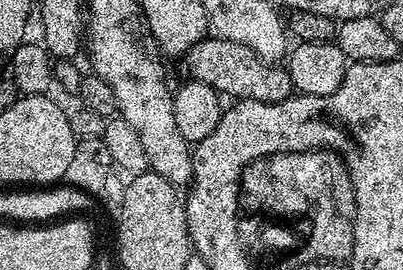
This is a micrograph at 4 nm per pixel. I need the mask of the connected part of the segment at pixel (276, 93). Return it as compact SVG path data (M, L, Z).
M208 36L202 42L198 42L192 50L187 51L185 55L187 61L187 70L194 81L201 84L209 84L220 95L231 97L231 100L257 100L258 102L281 102L286 98L292 97L293 87L291 77L287 74L286 69L282 65L276 64L274 61L258 58L253 52L253 48L245 48L245 44L233 44L232 42L224 42L218 36Z

